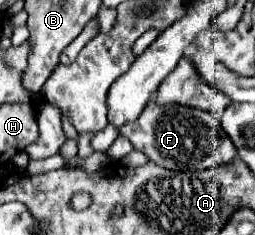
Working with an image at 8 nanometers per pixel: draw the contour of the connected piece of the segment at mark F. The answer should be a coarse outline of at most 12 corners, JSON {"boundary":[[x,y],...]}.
{"boundary":[[149,102],[121,128],[169,170],[229,164],[217,116]]}

